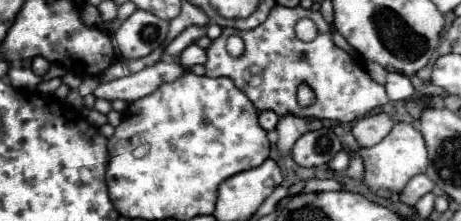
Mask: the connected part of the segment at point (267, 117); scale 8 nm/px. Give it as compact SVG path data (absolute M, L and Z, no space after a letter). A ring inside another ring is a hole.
M265 110L265 112L259 114L259 124L261 124L261 128L265 128L265 130L275 130L277 120L279 120L279 116L277 116L275 112L271 112L271 110Z

